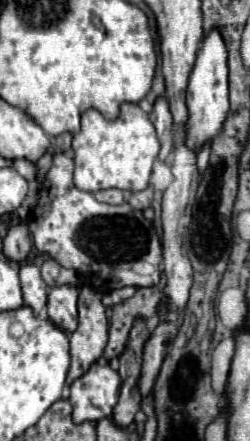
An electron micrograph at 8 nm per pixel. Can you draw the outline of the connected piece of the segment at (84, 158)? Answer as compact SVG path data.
M124 103L120 117L116 121L104 119L96 109L82 113L82 129L74 135L74 185L82 191L100 189L122 189L122 191L142 191L148 187L152 163L160 151L156 129L148 115L132 103Z

